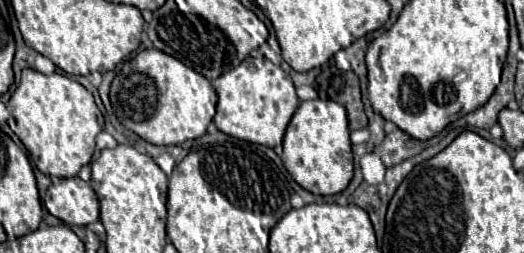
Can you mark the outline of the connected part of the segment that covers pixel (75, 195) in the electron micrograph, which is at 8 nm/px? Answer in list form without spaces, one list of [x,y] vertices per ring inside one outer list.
[[[64,178],[46,190],[44,206],[68,226],[88,226],[100,218],[98,198],[90,184],[74,178]]]

